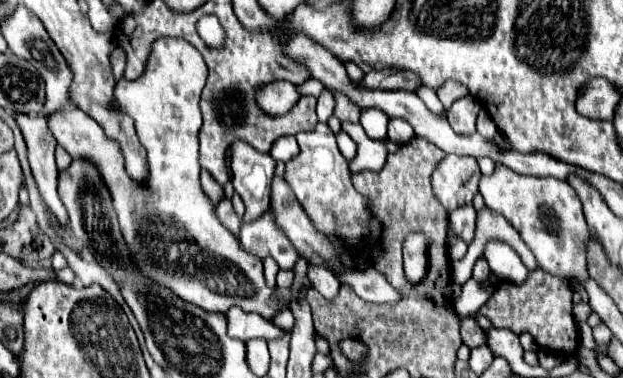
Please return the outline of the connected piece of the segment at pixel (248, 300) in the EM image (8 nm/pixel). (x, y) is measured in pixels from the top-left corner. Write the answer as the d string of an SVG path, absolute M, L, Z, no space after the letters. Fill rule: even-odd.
M167 37L157 39L153 43L153 51L147 61L147 69L139 79L135 79L135 81L127 81L125 77L119 79L119 83L115 87L115 99L117 99L119 107L135 119L137 137L143 143L143 147L147 149L147 157L149 157L149 181L145 187L135 185L127 177L119 145L115 141L109 141L105 137L103 129L87 113L83 113L79 109L61 109L61 111L47 115L47 125L49 125L55 141L61 147L65 147L71 157L91 159L91 161L95 161L95 165L99 165L99 171L113 195L113 205L119 215L119 225L121 225L123 237L129 245L131 259L135 261L137 269L143 275L169 287L183 301L193 303L205 311L223 311L225 313L227 309L237 305L243 311L253 311L253 313L259 313L261 317L267 317L269 321L273 321L273 317L279 315L287 305L283 303L281 297L277 297L275 289L267 287L265 277L263 277L261 259L243 251L243 247L239 245L239 239L235 235L231 235L227 229L223 229L223 225L215 217L215 211L213 211L215 205L207 199L207 195L203 193L201 183L199 183L201 165L199 165L199 139L197 137L199 137L199 129L203 125L199 99L201 99L205 79L207 79L207 65L205 65L201 53L183 39L167 39ZM189 241L211 241L211 257L201 255L197 247L189 245Z

